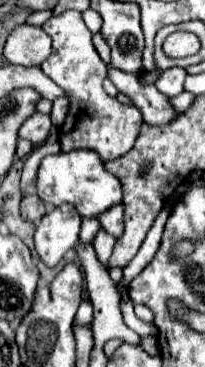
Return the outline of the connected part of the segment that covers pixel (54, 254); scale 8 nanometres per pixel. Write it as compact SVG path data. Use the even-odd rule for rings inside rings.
M61 204L35 226L35 250L47 266L55 266L79 240L81 214L71 204Z

